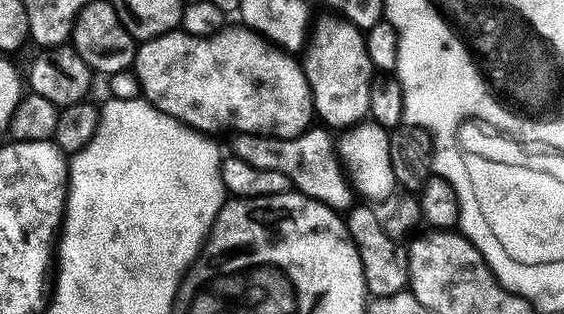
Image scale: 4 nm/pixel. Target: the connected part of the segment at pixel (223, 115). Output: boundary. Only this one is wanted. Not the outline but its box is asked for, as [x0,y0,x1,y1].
[132,24,314,138]

